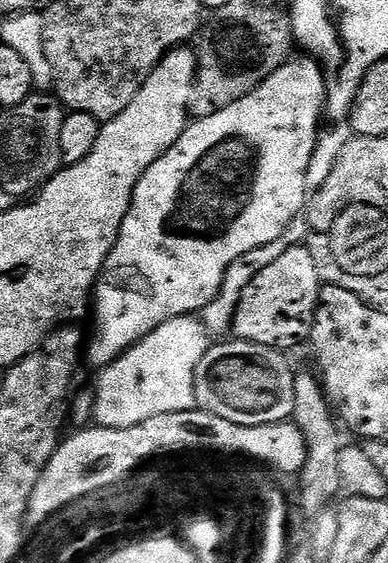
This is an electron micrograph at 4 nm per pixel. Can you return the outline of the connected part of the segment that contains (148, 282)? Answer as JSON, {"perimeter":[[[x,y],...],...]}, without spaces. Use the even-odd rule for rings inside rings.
{"perimeter":[[[292,57],[277,69],[277,73],[270,75],[253,93],[241,97],[241,101],[233,101],[233,105],[221,109],[221,113],[213,113],[213,117],[195,119],[188,122],[186,129],[181,133],[181,137],[169,148],[163,156],[141,177],[141,181],[135,187],[135,192],[131,198],[131,207],[127,210],[125,221],[119,230],[117,241],[109,253],[109,257],[103,266],[103,272],[95,282],[93,292],[93,315],[95,311],[95,336],[90,336],[85,347],[85,359],[95,366],[95,369],[102,369],[107,364],[112,363],[118,355],[123,355],[137,341],[141,341],[153,329],[165,325],[165,321],[173,321],[182,315],[195,315],[202,312],[203,307],[219,294],[225,273],[237,257],[249,253],[249,249],[257,249],[261,245],[269,245],[269,241],[277,241],[281,233],[292,221],[297,218],[304,208],[307,195],[307,170],[309,161],[313,157],[315,148],[315,138],[319,135],[319,124],[323,121],[323,107],[327,104],[327,76],[320,64],[314,58]]]}

